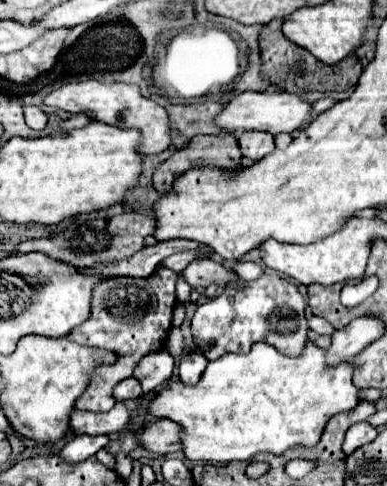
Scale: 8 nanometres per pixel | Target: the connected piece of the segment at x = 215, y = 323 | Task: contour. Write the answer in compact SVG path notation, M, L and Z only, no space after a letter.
M264 273L260 279L248 283L246 289L224 289L216 299L210 299L204 305L200 305L192 317L192 337L196 347L208 361L216 361L226 353L248 353L250 347L258 341L278 347L286 337L288 347L284 349L288 349L288 355L300 355L300 351L304 351L304 343L308 341L308 321L304 317L304 309L306 301L298 293L296 285L288 283L276 273Z

